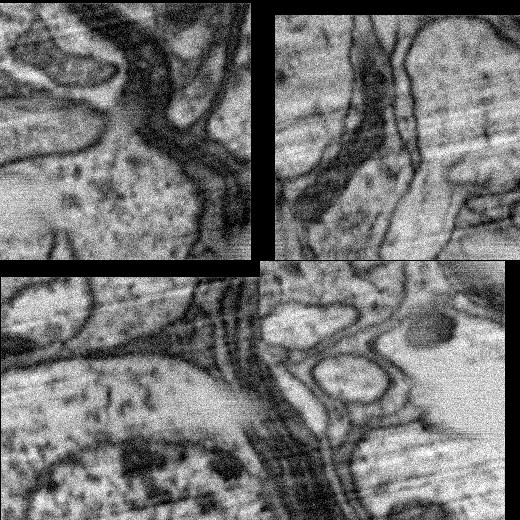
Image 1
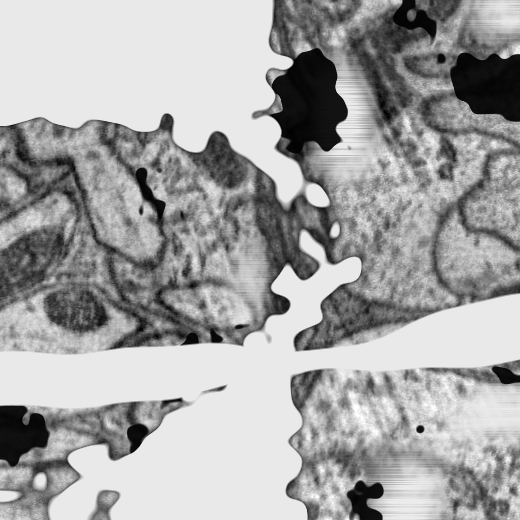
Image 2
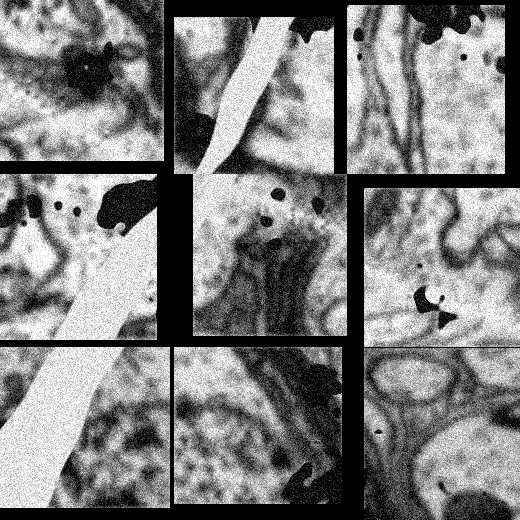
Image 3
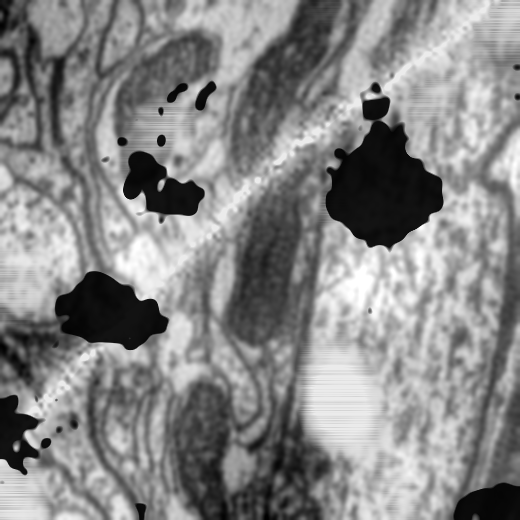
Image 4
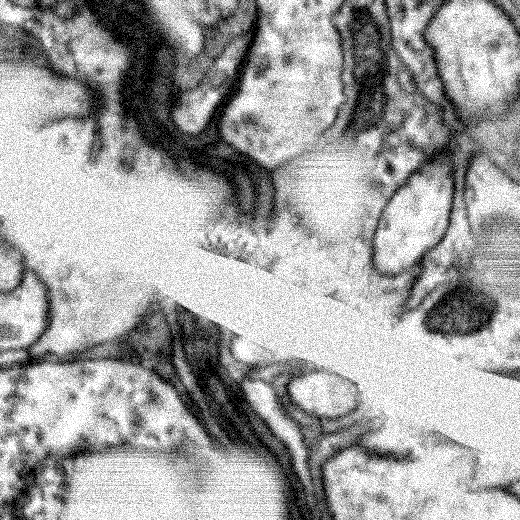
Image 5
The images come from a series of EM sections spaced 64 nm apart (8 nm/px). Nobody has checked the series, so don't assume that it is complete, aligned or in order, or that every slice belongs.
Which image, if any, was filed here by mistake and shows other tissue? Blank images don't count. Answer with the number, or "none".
4

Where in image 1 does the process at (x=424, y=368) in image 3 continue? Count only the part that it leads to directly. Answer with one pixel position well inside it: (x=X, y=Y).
(x=354, y=379)

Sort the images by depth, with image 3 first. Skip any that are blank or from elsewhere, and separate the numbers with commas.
3, 1, 2, 5

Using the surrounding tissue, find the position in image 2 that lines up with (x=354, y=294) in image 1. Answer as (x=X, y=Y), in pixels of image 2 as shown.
(x=148, y=273)

